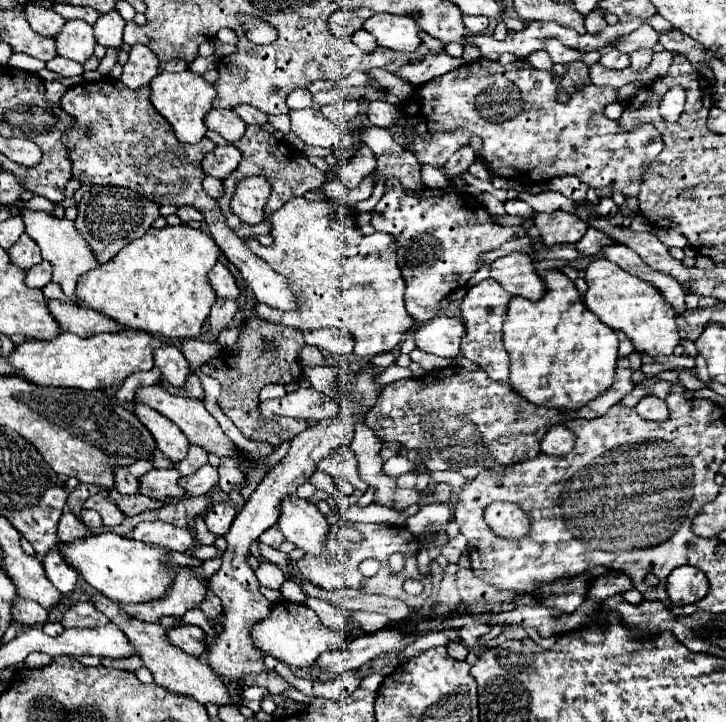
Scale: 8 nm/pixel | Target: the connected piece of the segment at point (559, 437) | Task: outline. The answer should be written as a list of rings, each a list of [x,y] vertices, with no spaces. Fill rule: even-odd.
[[[556,424],[544,434],[540,448],[544,454],[552,454],[552,456],[568,454],[574,448],[574,434],[566,426]]]

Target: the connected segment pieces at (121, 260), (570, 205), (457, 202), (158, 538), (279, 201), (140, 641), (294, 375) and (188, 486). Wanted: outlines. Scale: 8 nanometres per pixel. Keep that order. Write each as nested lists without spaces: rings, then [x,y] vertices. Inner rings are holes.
[[[186,224],[164,226],[160,230],[150,228],[142,238],[126,244],[112,260],[78,278],[78,290],[74,292],[76,304],[118,320],[118,324],[126,328],[160,334],[170,340],[194,338],[202,332],[202,324],[208,318],[212,304],[216,302],[216,292],[208,284],[208,272],[216,264],[218,254],[218,246],[202,230],[194,230]]]
[[[544,190],[544,192],[534,194],[534,196],[528,192],[522,192],[518,198],[528,202],[536,212],[546,212],[546,214],[552,214],[556,210],[566,210],[566,212],[576,214],[576,208],[578,208],[576,202],[572,202],[570,198],[566,198],[558,192],[552,192],[552,190]]]
[[[386,178],[386,192],[372,214],[374,230],[396,236],[398,264],[406,282],[406,310],[420,324],[432,320],[440,302],[458,288],[464,288],[472,274],[480,268],[480,254],[496,246],[526,236],[522,226],[498,226],[486,206],[468,192],[452,192],[442,198],[408,196],[400,180]]]
[[[140,522],[134,532],[134,540],[142,540],[150,546],[162,546],[176,552],[186,552],[192,548],[192,534],[188,528],[176,528],[166,522]]]
[[[248,126],[246,128],[246,134],[234,144],[240,152],[242,152],[242,160],[240,160],[240,166],[222,182],[224,184],[224,196],[218,200],[218,206],[222,210],[222,214],[226,216],[226,222],[228,226],[242,238],[242,240],[250,240],[258,234],[268,234],[270,232],[270,222],[268,222],[268,216],[272,212],[276,212],[280,206],[284,206],[290,198],[294,196],[304,196],[308,190],[316,190],[320,188],[324,182],[326,182],[326,172],[318,170],[316,166],[312,166],[300,150],[296,150],[294,146],[290,146],[288,142],[284,140],[276,140],[272,134],[266,134],[260,126]],[[248,176],[264,176],[270,186],[272,186],[272,192],[270,192],[270,198],[266,202],[266,220],[262,220],[260,224],[246,224],[242,222],[236,214],[232,214],[230,210],[230,200],[234,196],[234,190],[236,190],[236,184]]]
[[[92,594],[90,602],[94,602],[94,606],[98,606],[98,610],[112,624],[116,624],[120,630],[124,630],[124,634],[126,634],[126,638],[130,638],[130,644],[134,646],[134,650],[138,650],[138,656],[142,658],[144,666],[154,674],[156,684],[160,684],[176,694],[188,694],[202,704],[208,704],[208,702],[214,702],[218,706],[228,704],[228,692],[226,692],[224,682],[210,670],[208,664],[202,664],[198,658],[186,654],[186,652],[178,650],[174,644],[170,644],[170,640],[166,638],[166,630],[158,622],[142,622],[138,618],[130,618],[120,608],[120,604],[116,604],[114,600],[110,600],[102,594]]]
[[[248,318],[242,324],[238,344],[240,344],[238,354],[226,354],[226,360],[222,354],[220,358],[214,358],[202,366],[204,374],[216,378],[222,384],[218,406],[226,416],[230,416],[230,420],[248,440],[268,442],[272,446],[290,442],[298,432],[308,428],[308,422],[294,420],[294,418],[274,418],[274,420],[260,418],[258,394],[266,384],[286,384],[286,382],[300,380],[302,368],[298,364],[298,354],[300,354],[300,348],[304,346],[302,332],[282,324],[270,324],[260,318]],[[268,344],[274,344],[274,350],[268,350]]]
[[[206,464],[202,466],[196,474],[192,476],[180,476],[178,486],[184,488],[182,498],[194,498],[194,496],[204,496],[208,490],[218,486],[218,472],[214,466]]]

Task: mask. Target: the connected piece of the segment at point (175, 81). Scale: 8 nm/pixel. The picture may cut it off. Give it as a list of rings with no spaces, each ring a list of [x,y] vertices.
[[[184,70],[180,74],[172,72],[160,72],[150,82],[150,104],[154,104],[156,112],[168,120],[168,124],[174,128],[174,134],[178,142],[182,144],[196,144],[206,134],[204,116],[212,110],[212,100],[216,96],[216,90],[212,84],[208,84],[200,74],[194,74],[190,70]]]

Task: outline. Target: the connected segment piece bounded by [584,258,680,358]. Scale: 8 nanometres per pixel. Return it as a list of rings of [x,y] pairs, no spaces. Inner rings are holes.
[[[596,258],[586,270],[586,296],[584,304],[592,310],[604,324],[624,332],[638,354],[648,354],[652,358],[660,354],[672,354],[680,342],[678,326],[674,322],[674,310],[664,302],[662,294],[648,282],[624,272],[620,266],[606,258]]]

